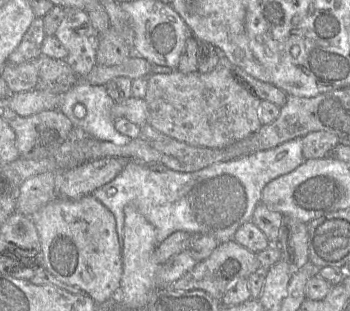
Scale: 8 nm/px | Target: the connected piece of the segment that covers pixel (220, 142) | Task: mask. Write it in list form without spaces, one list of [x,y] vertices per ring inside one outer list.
[[[221,56],[217,66],[209,73],[199,71],[182,73],[173,70],[170,73],[151,73],[144,100],[148,108],[148,123],[157,131],[175,140],[191,146],[225,148],[245,139],[259,130],[262,123],[259,118],[260,100],[246,82],[240,82],[233,75],[233,64],[226,56]]]

